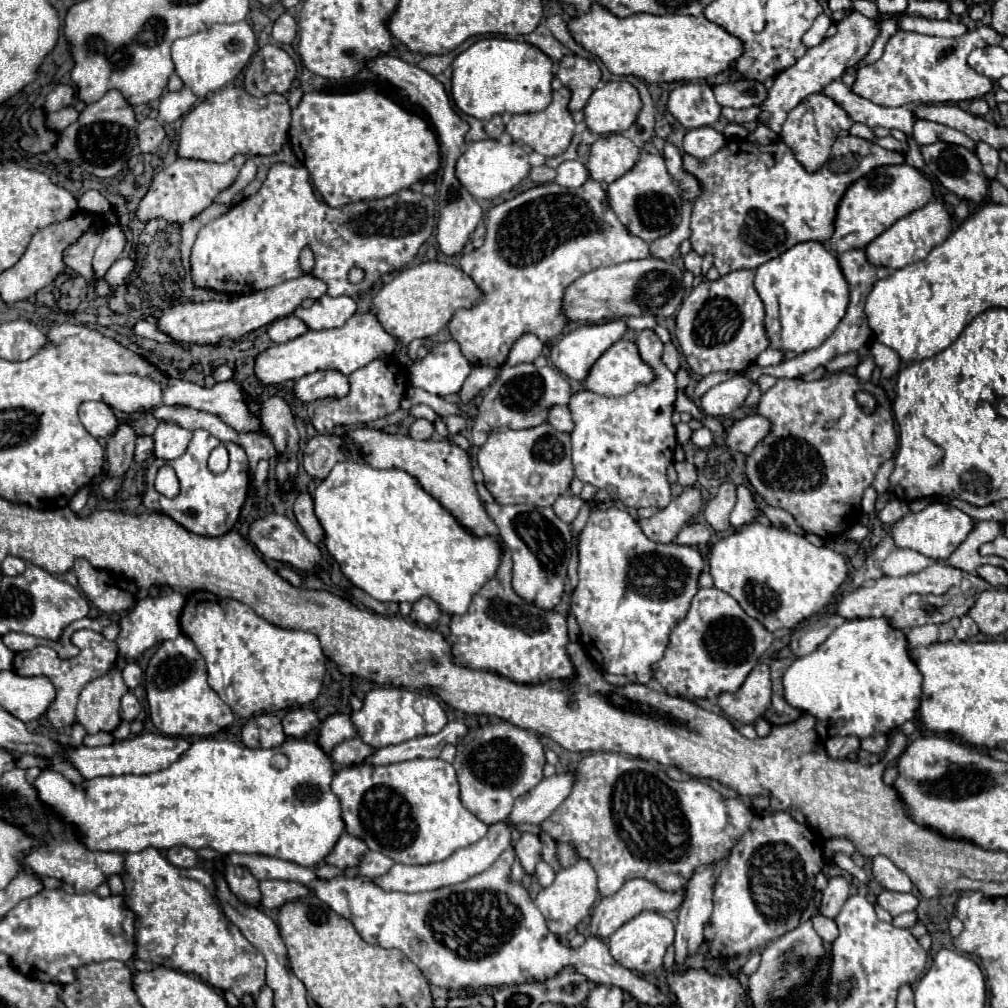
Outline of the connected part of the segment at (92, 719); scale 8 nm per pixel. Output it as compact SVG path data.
M112 668L108 674L88 682L80 694L76 720L86 728L88 734L114 732L120 724L120 698L128 690L124 688L122 674Z

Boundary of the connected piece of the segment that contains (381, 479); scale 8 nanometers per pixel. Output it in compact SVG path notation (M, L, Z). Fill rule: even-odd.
M338 462L330 474L320 482L320 486L316 488L314 492L314 514L318 518L318 522L322 524L324 528L324 536L322 536L322 544L326 546L330 558L340 566L342 574L352 582L352 586L364 590L366 594L370 594L372 598L380 600L380 602L416 602L418 598L422 596L428 596L432 598L434 602L438 602L438 606L448 612L448 614L464 614L470 606L470 600L472 596L484 586L484 582L488 582L496 570L498 570L498 564L500 564L500 544L494 536L486 536L486 538L476 538L472 534L466 532L466 528L462 528L450 512L446 512L438 500L434 500L430 494L426 494L418 484L416 480L402 472L402 470L374 470L370 468L368 464L362 464L362 462Z

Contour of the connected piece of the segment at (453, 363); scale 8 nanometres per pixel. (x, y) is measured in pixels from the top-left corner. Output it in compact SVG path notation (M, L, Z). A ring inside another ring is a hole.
M448 340L432 346L422 360L410 366L410 384L436 396L448 396L462 388L470 370L472 366L462 356L460 346Z

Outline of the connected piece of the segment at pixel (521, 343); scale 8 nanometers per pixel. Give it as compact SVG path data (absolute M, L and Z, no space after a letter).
M524 334L516 340L516 344L510 350L510 356L506 360L506 364L518 364L518 362L534 362L544 350L544 344L540 342L538 336L534 334Z

